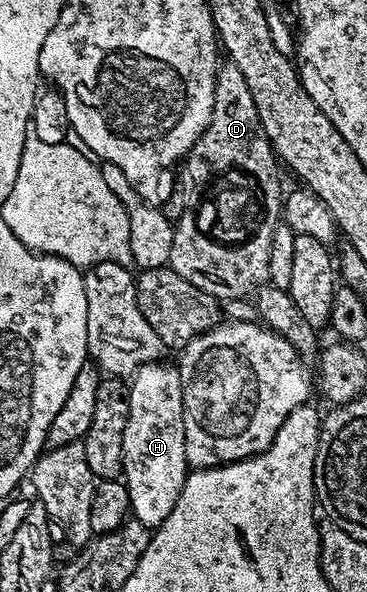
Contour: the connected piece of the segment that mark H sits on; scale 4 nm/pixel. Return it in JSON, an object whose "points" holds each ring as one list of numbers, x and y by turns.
{"points":[[160,360,151,362,150,365,143,365,136,373,132,374,129,386,129,418,127,427,123,431,123,482,129,492,130,510,132,516,139,523,143,523,145,528,153,531,158,525,161,525,171,515,175,503,179,499,179,491,183,491,183,483,187,476,187,466,185,464,185,428,183,427,183,391,181,390,181,370,176,364,161,365]]}

